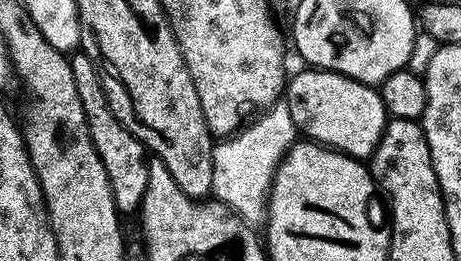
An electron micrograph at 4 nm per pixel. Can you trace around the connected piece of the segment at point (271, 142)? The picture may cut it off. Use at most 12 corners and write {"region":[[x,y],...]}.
{"region":[[281,100],[213,147],[212,197],[264,223],[298,138]]}

